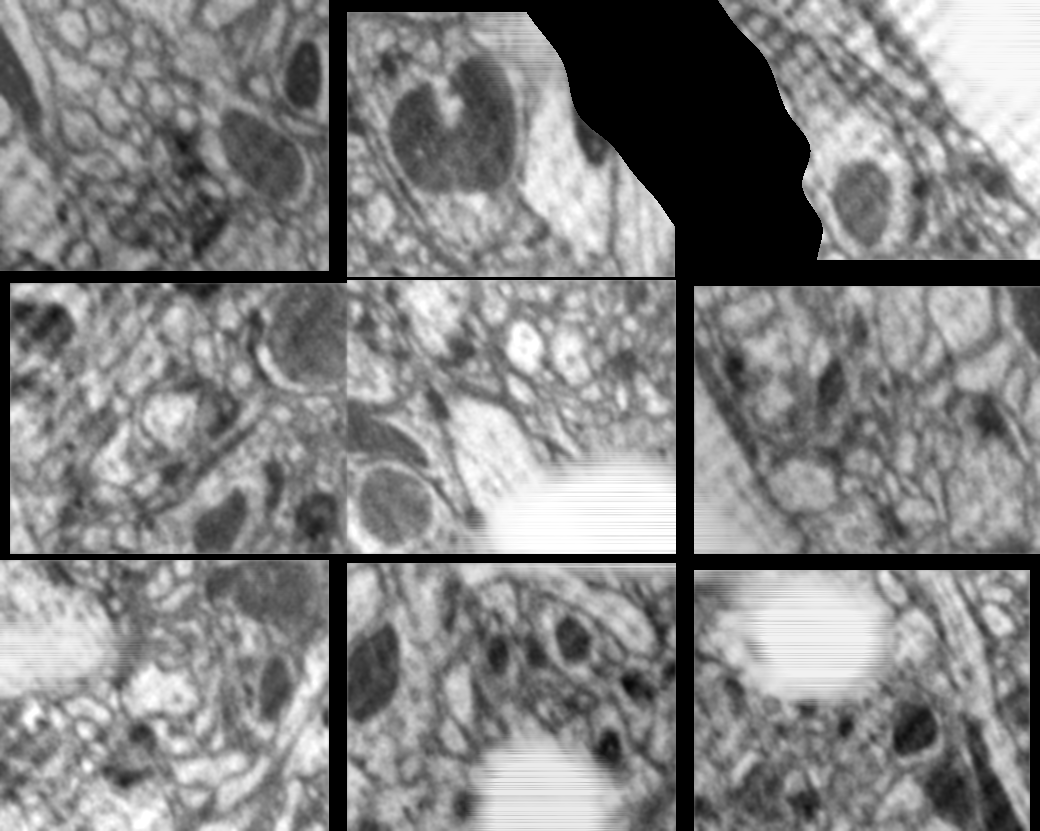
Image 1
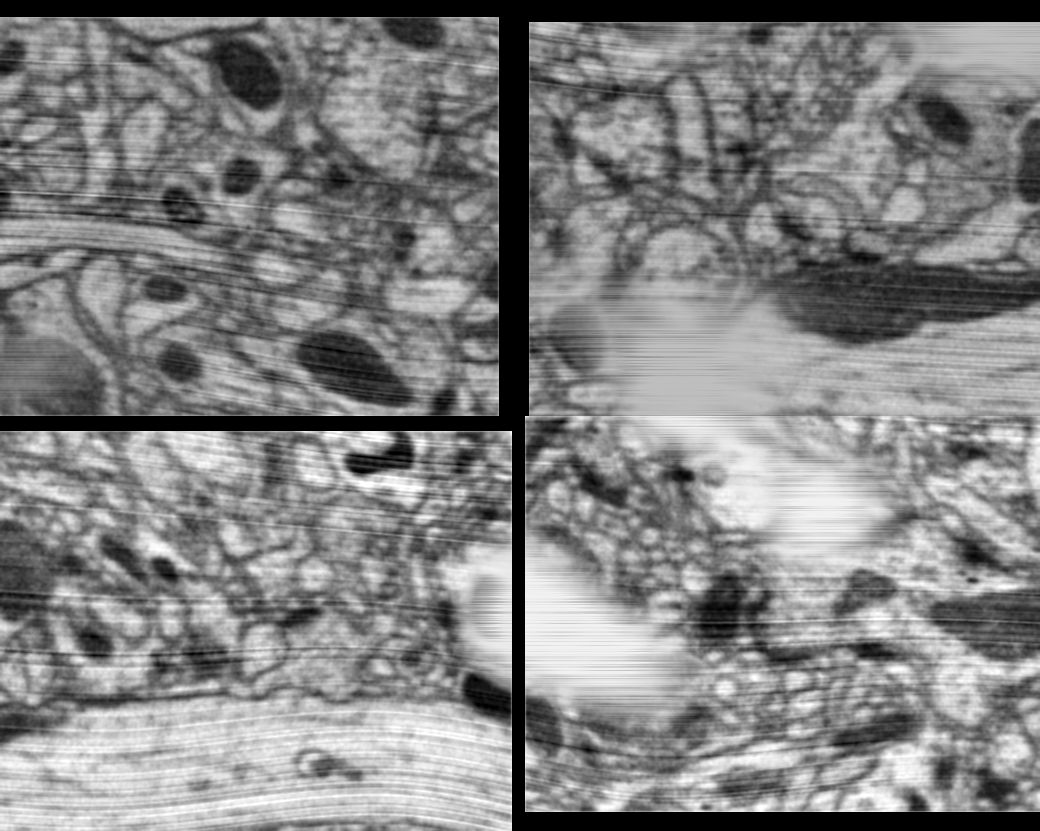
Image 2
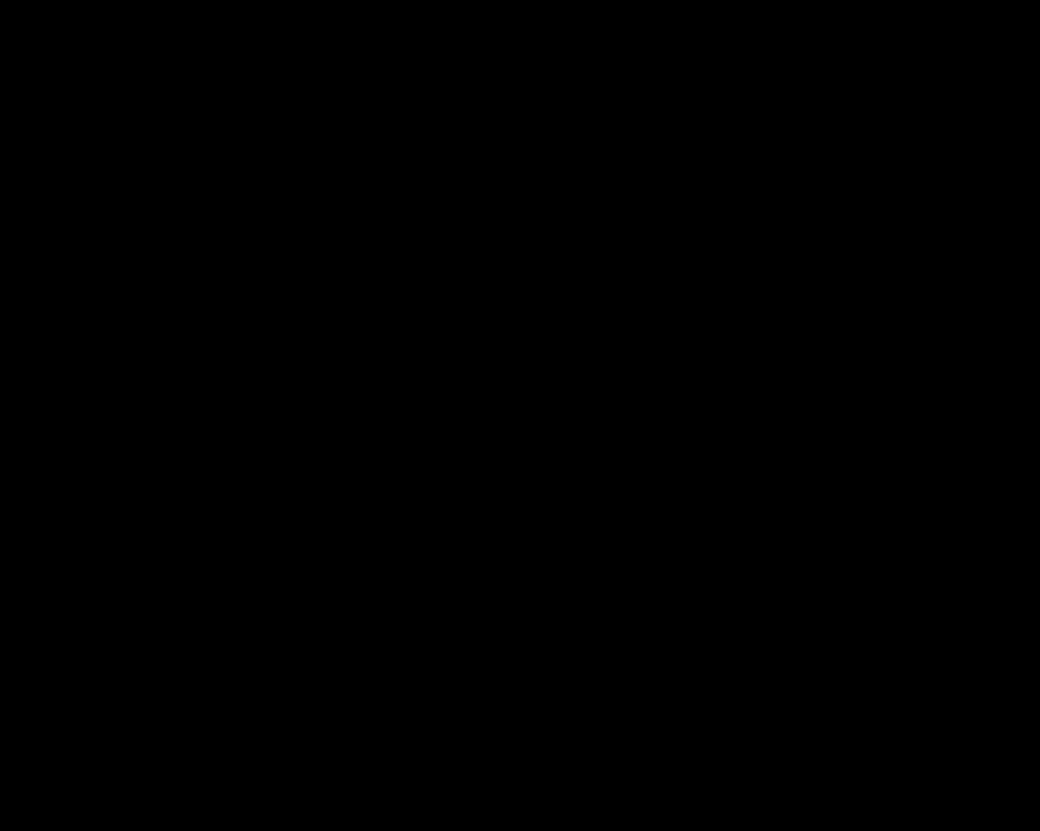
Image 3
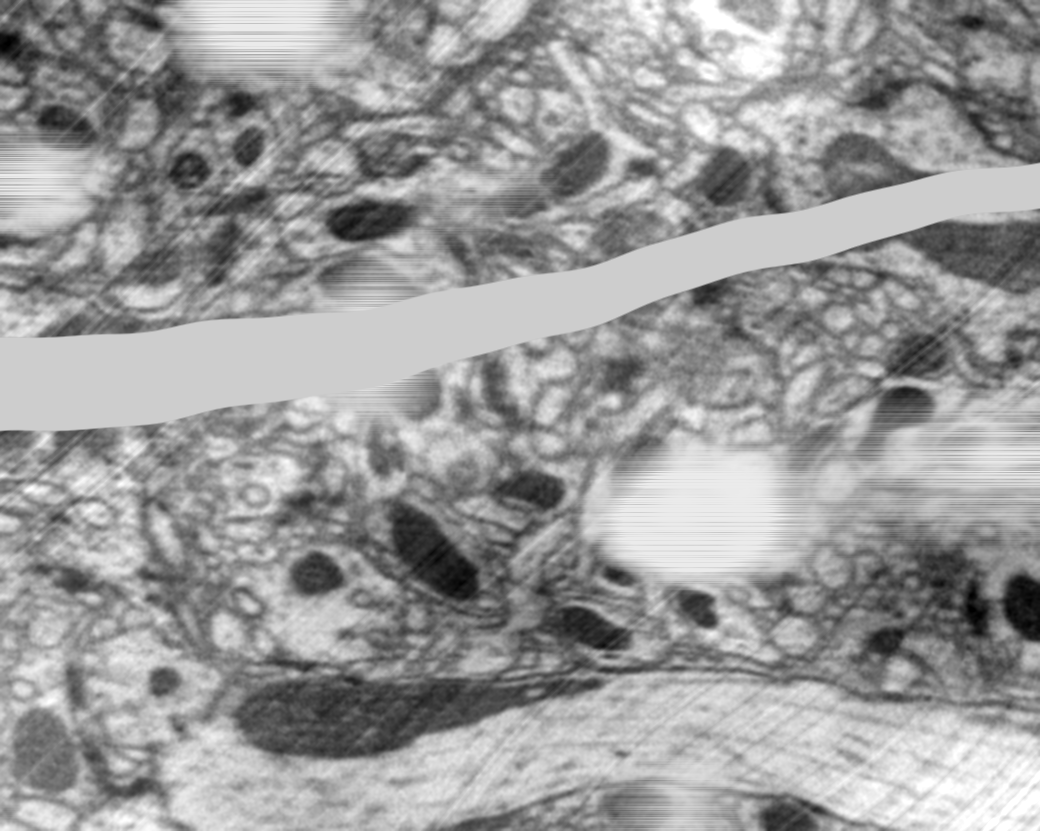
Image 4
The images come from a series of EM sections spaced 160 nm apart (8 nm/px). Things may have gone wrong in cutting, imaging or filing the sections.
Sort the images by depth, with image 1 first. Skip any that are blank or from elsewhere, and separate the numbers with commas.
1, 2, 4

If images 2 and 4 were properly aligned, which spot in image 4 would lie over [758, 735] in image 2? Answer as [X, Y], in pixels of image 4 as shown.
[781, 344]

